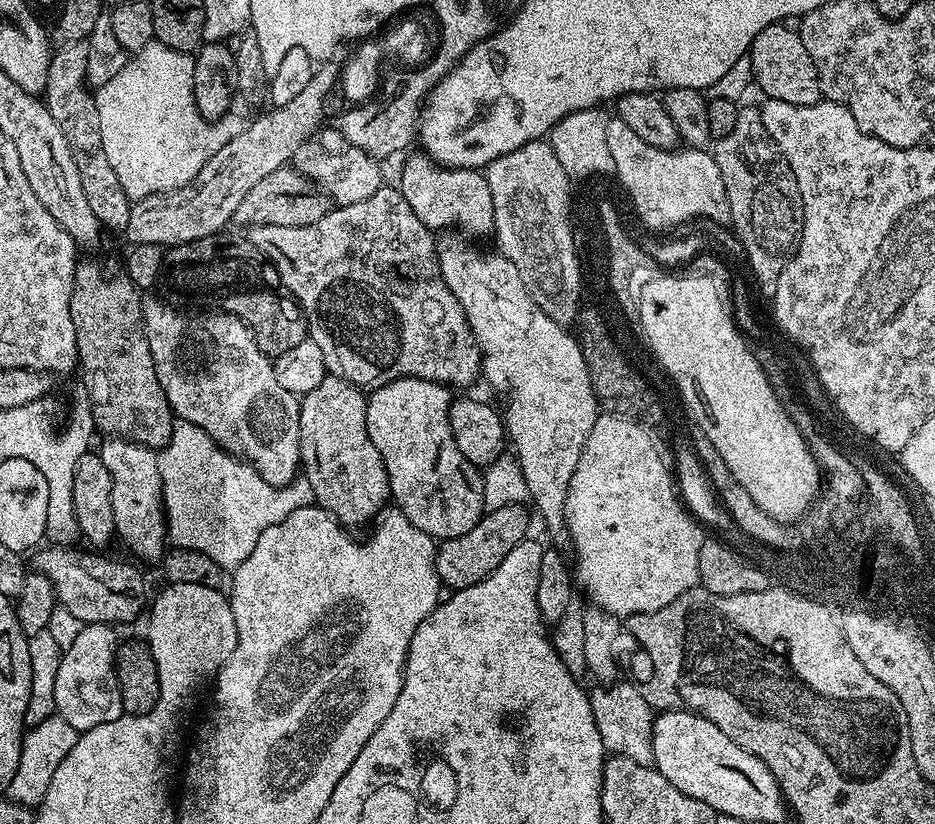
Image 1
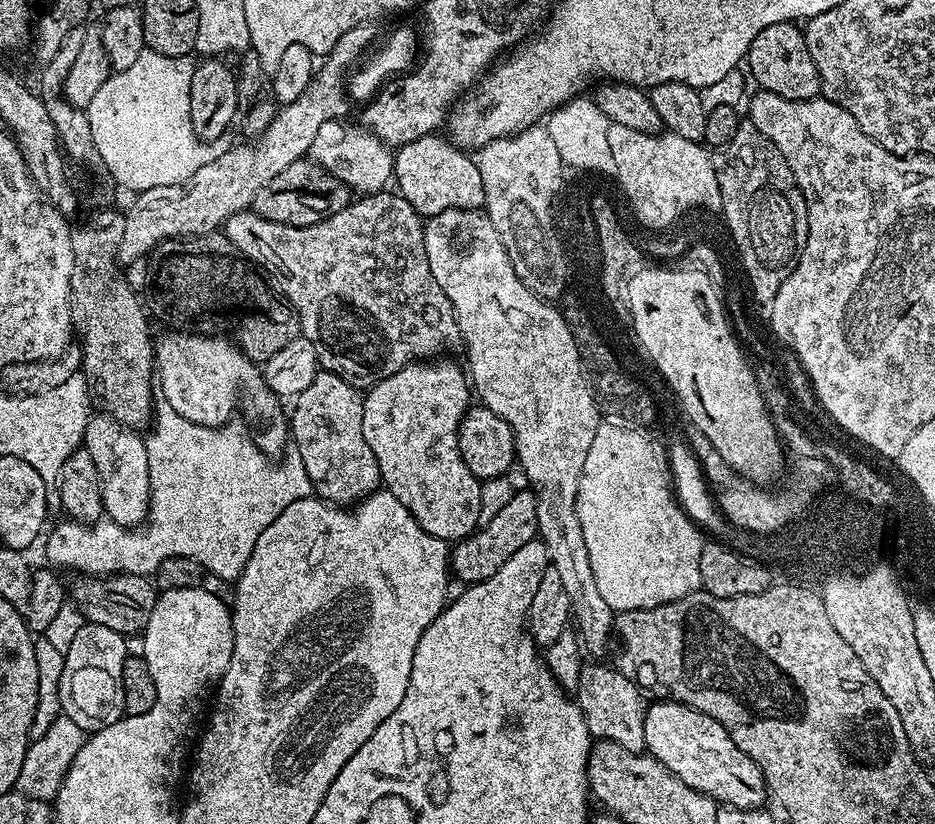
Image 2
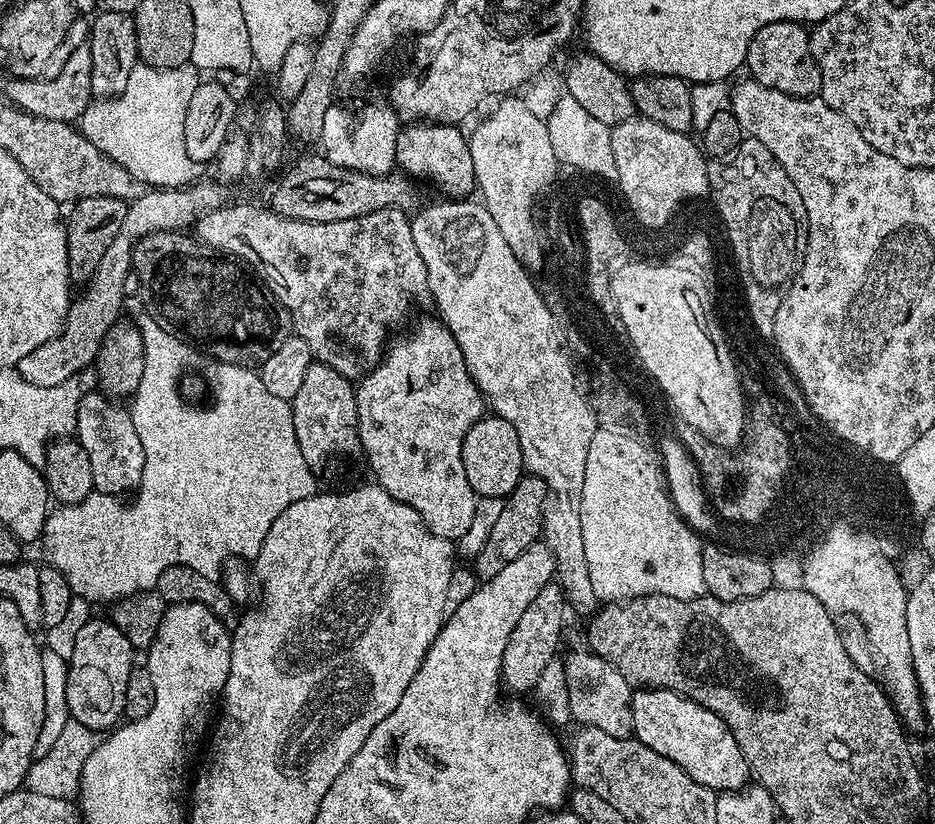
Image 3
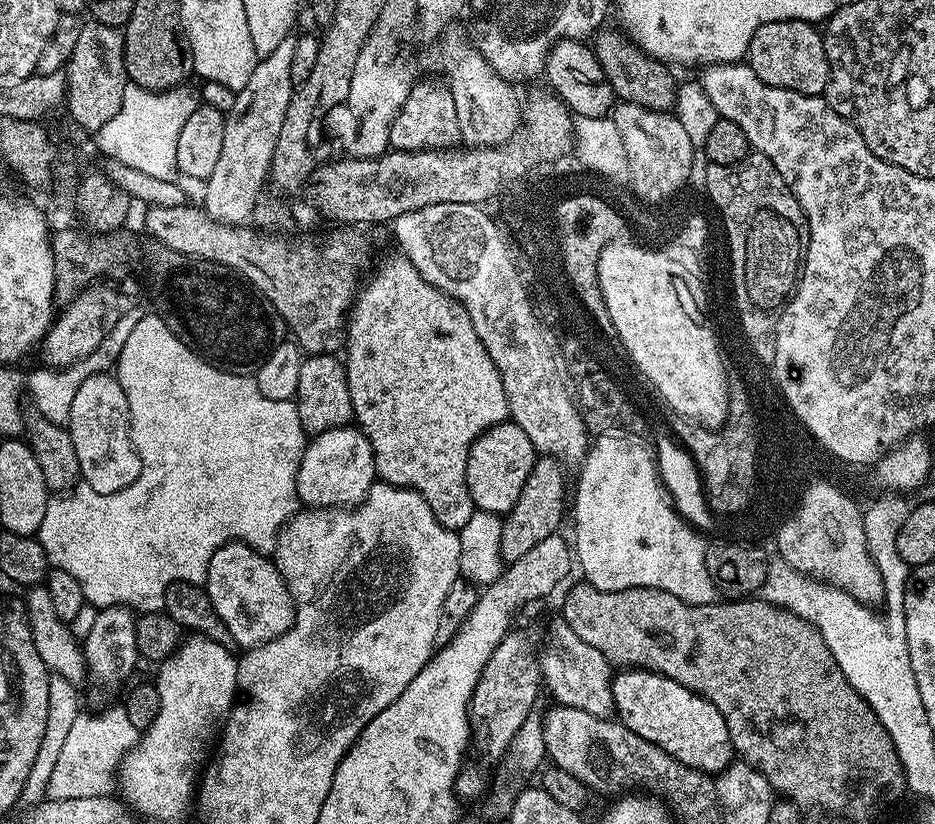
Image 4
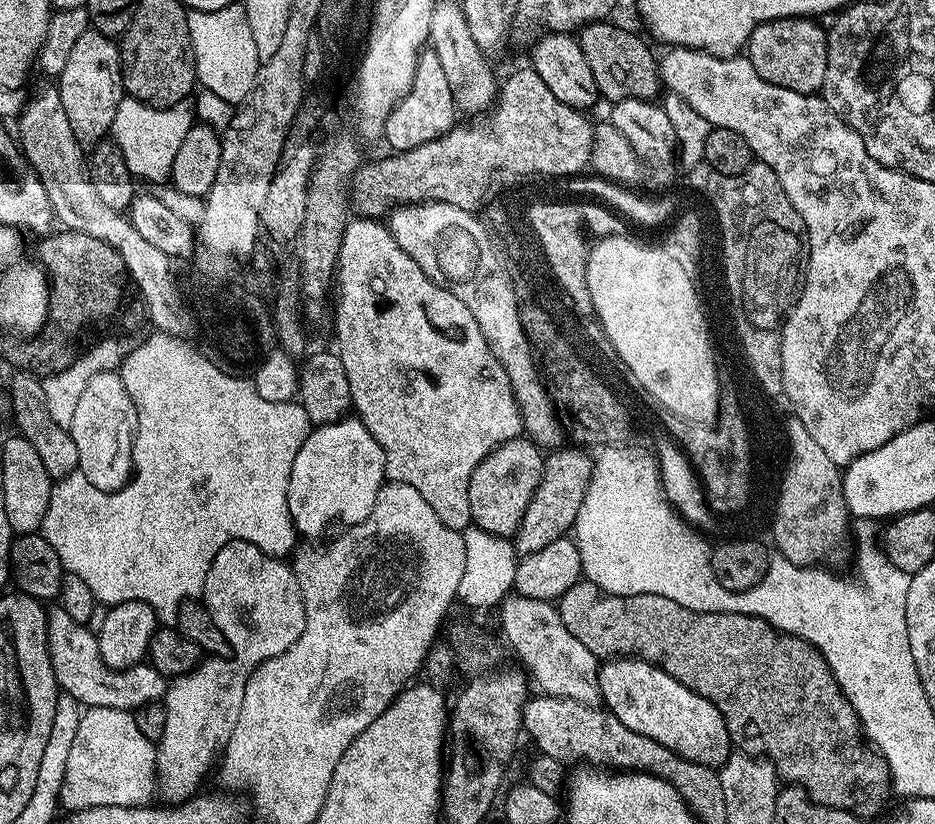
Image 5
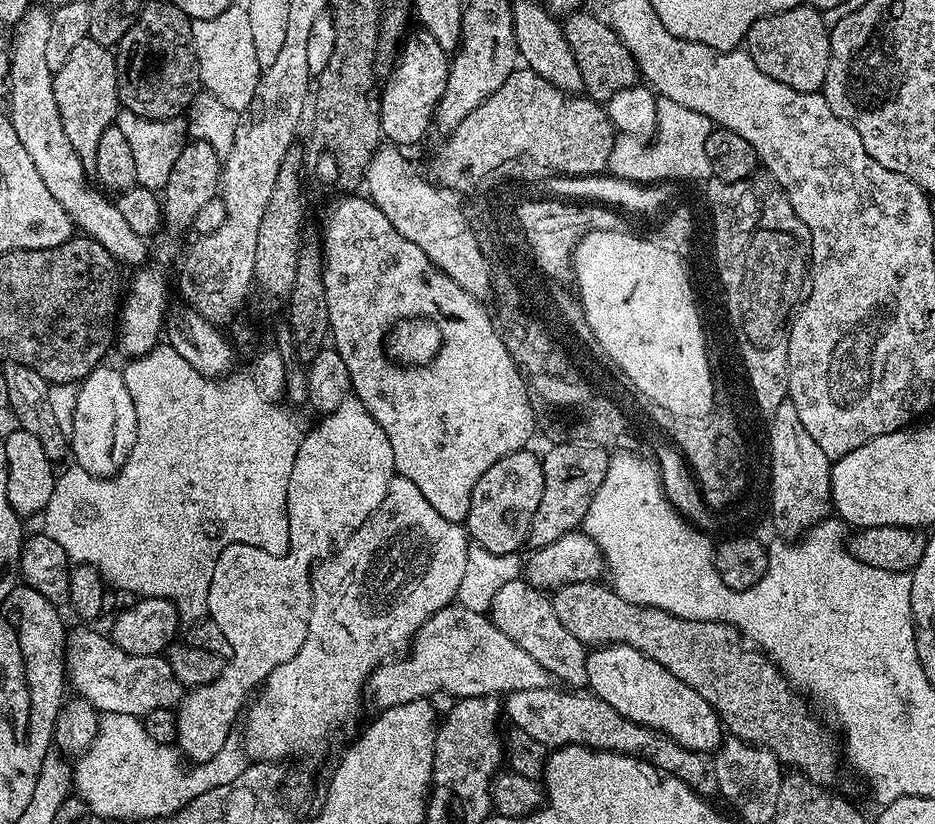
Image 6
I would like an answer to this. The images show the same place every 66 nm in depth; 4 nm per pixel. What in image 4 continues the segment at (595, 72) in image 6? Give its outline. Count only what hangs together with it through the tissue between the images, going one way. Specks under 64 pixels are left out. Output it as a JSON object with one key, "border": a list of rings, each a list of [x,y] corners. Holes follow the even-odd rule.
{"border":[[[600,30],[595,33],[594,51],[599,71],[602,73],[603,79],[607,80],[608,85],[611,86],[615,99],[620,102],[637,104],[655,112],[671,113],[676,107],[678,97],[678,84],[672,81],[673,69],[665,61],[657,60],[655,55],[648,53],[647,56],[643,52],[643,50],[645,51],[643,47],[640,47],[641,49],[628,48],[620,38],[619,31],[616,31],[617,33],[604,31]]]}

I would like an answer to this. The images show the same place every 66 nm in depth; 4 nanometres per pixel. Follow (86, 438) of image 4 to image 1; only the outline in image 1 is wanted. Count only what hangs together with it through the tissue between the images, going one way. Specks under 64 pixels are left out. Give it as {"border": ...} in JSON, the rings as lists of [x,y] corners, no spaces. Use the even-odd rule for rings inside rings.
{"border":[[[108,438],[103,442],[105,444],[98,448],[98,454],[102,458],[102,466],[110,470],[116,536],[124,539],[129,550],[137,556],[137,561],[159,561],[166,551],[166,521],[162,478],[156,465],[157,453],[129,440]]]}

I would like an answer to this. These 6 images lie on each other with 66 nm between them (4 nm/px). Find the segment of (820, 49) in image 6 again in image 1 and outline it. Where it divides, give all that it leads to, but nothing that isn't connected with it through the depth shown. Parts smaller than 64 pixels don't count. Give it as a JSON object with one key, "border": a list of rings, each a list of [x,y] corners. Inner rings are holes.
{"border":[[[784,22],[771,24],[762,30],[762,34],[753,38],[750,63],[755,87],[760,87],[765,92],[763,95],[770,100],[790,102],[794,106],[819,104],[822,97],[814,58],[810,58],[806,46],[802,46],[799,31],[795,27],[787,28],[788,26]]]}

